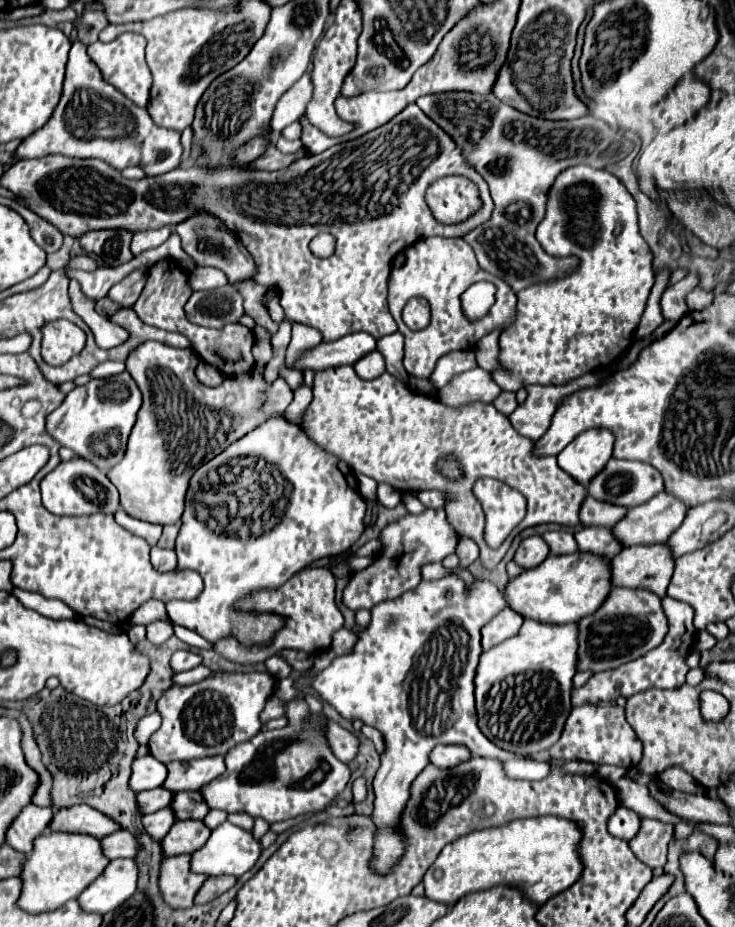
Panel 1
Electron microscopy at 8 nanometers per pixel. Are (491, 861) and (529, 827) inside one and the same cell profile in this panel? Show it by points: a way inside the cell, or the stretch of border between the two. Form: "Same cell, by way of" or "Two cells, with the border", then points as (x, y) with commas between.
Same cell, by way of (508, 845)

